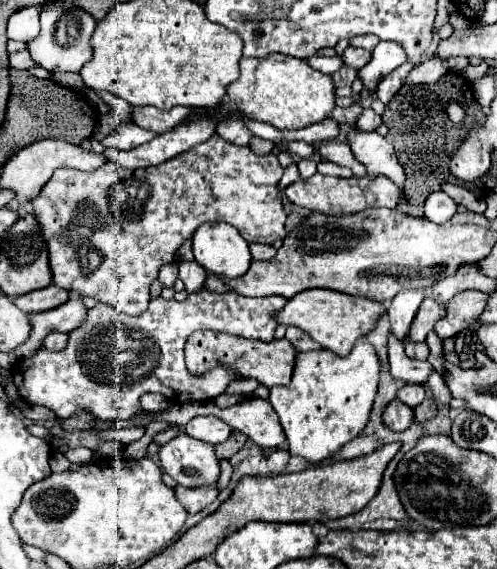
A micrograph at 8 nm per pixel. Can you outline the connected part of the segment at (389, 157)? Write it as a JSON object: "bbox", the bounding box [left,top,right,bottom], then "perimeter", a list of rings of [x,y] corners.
{"bbox":[348,129,406,189],"perimeter":[[[354,129],[348,137],[348,145],[352,147],[356,159],[366,165],[368,173],[386,175],[400,189],[404,189],[406,177],[388,139],[380,137],[378,133],[360,133]]]}

